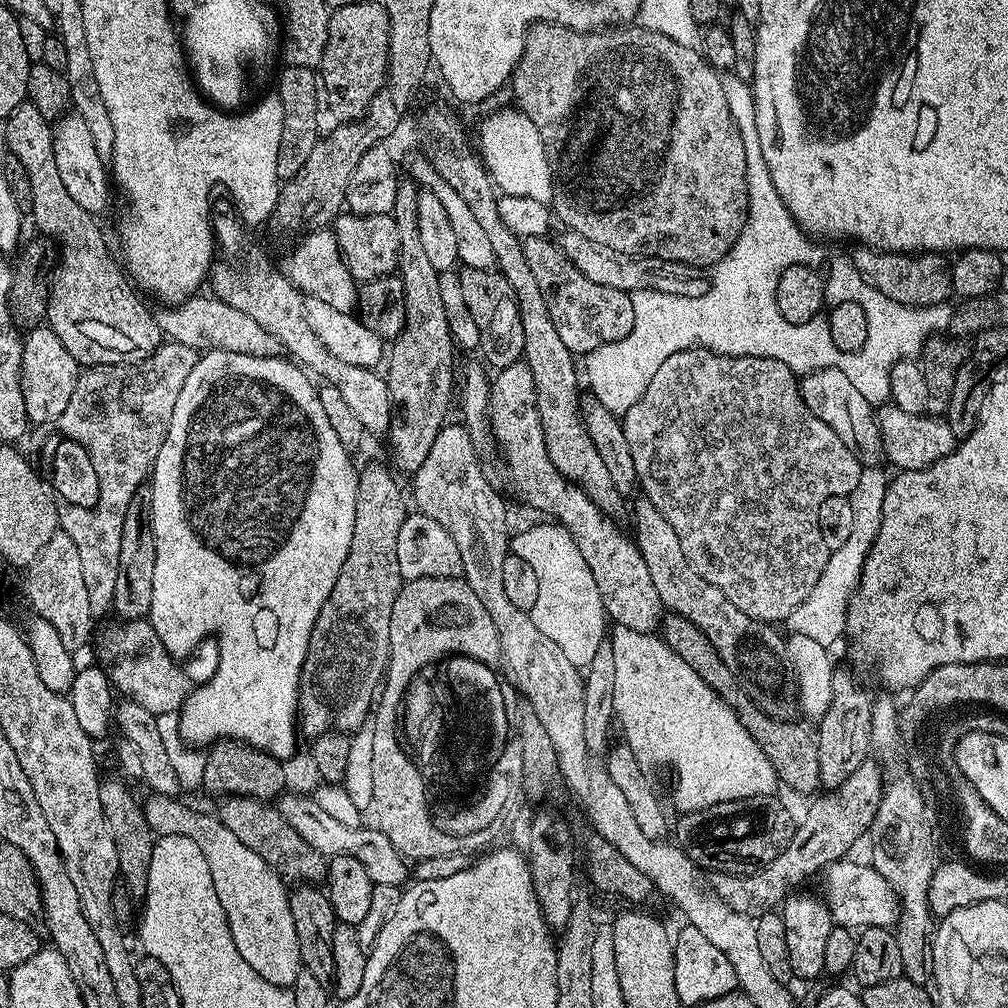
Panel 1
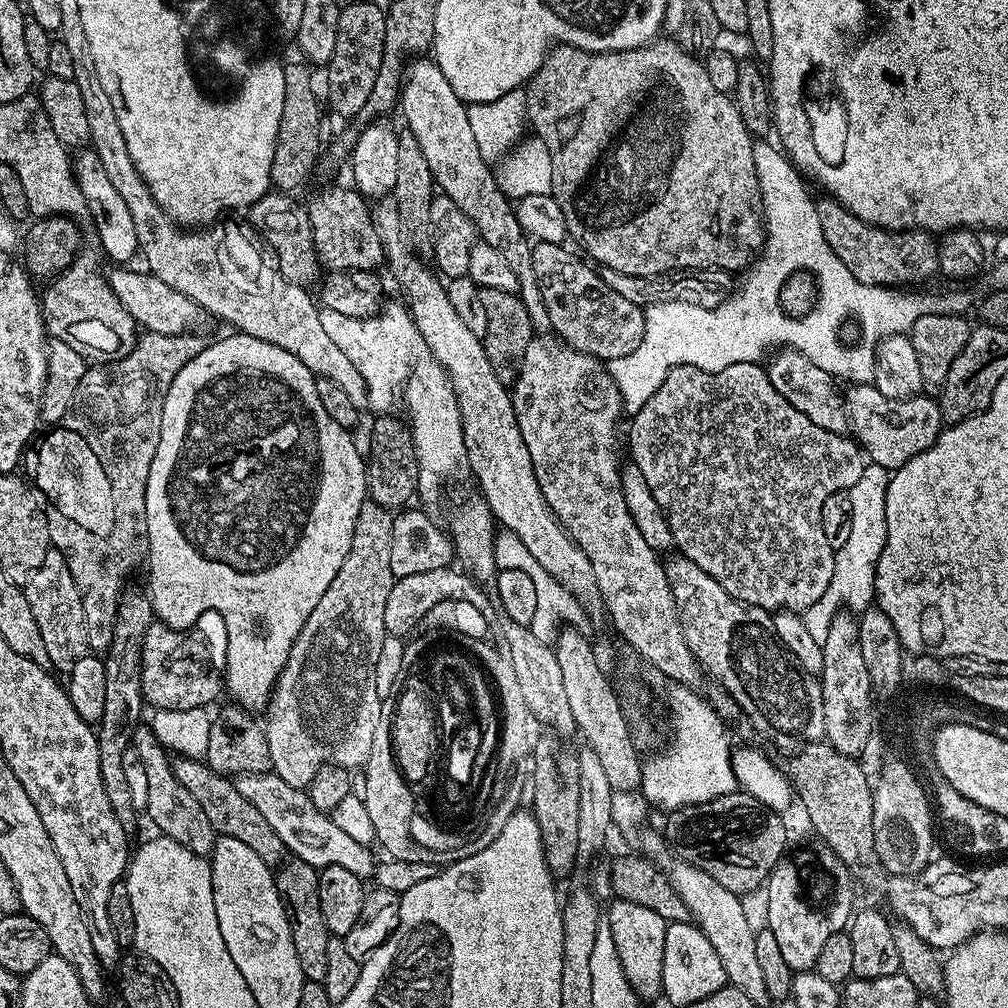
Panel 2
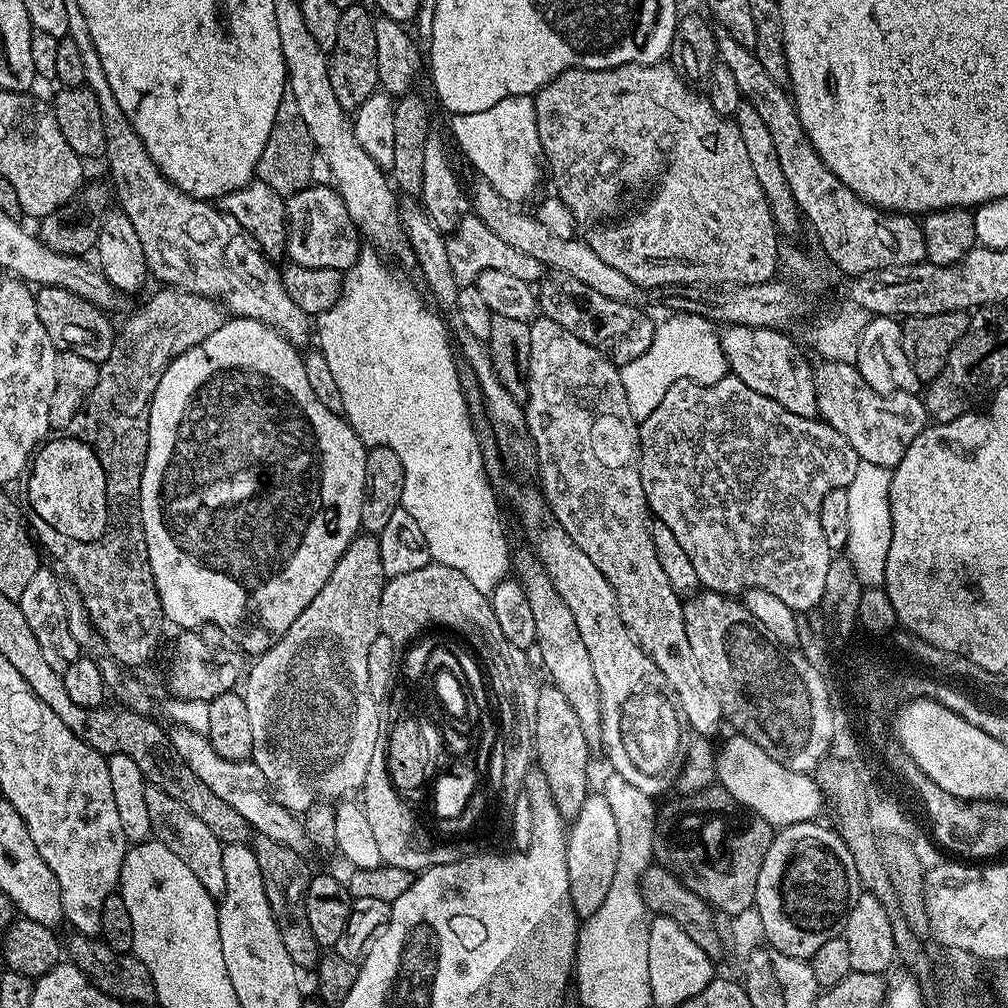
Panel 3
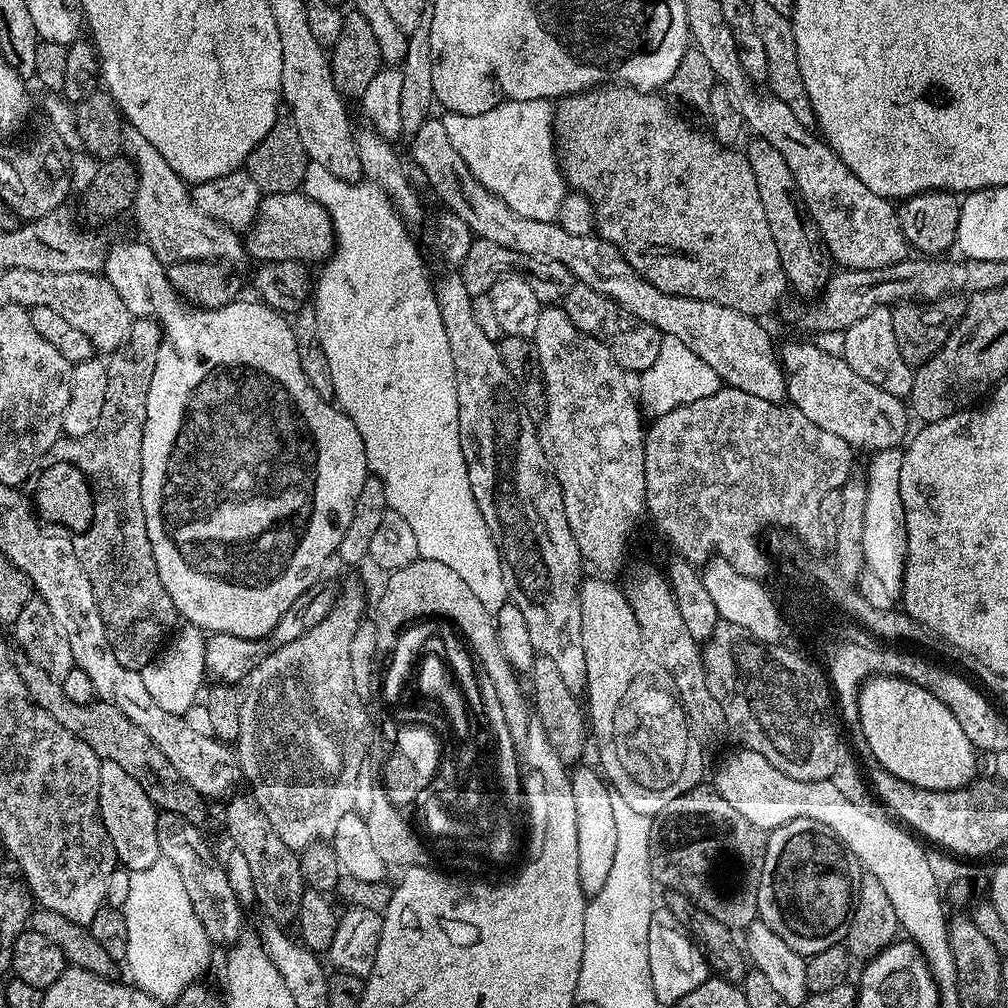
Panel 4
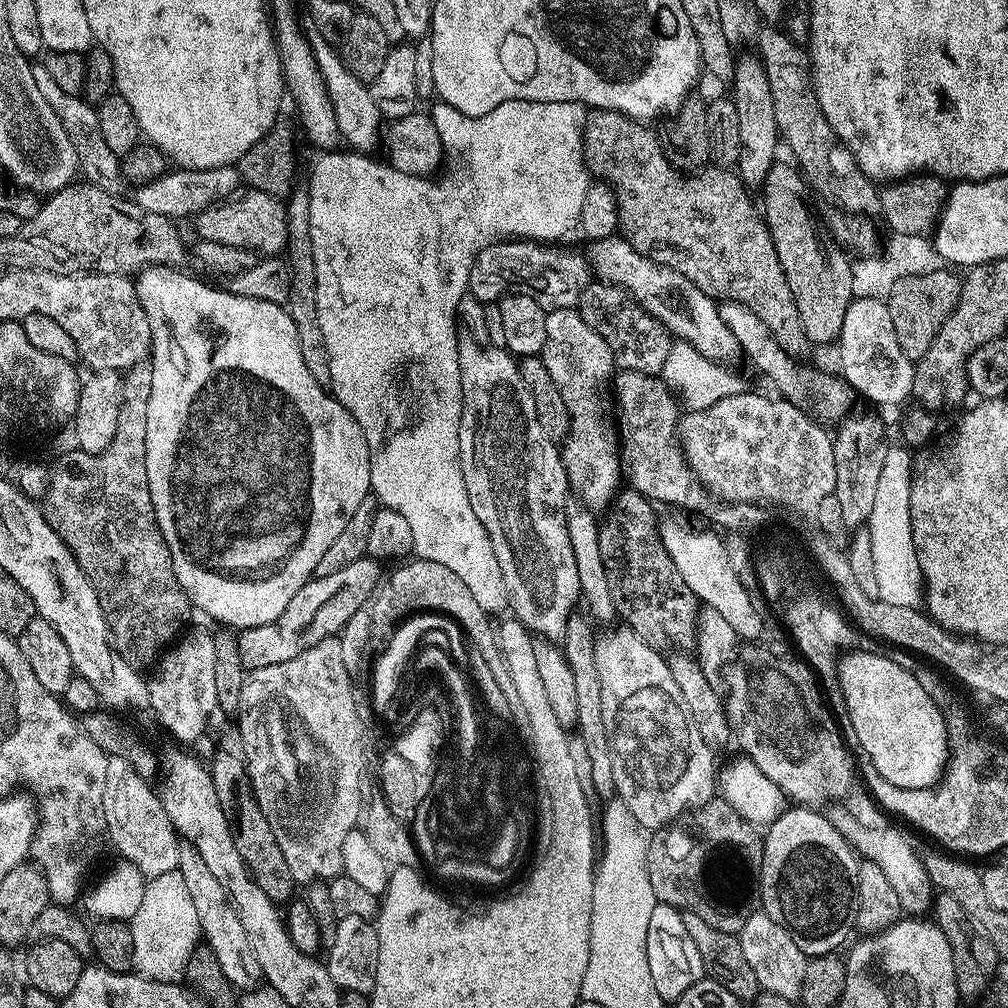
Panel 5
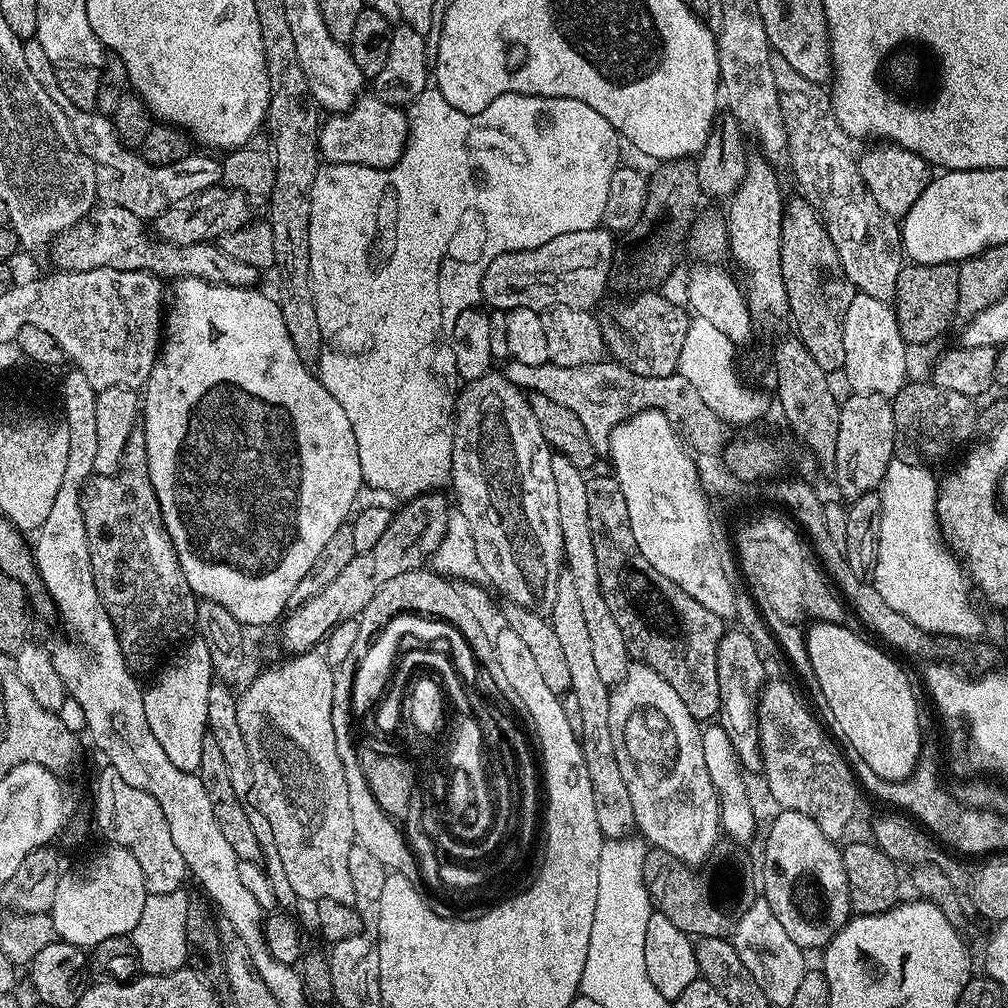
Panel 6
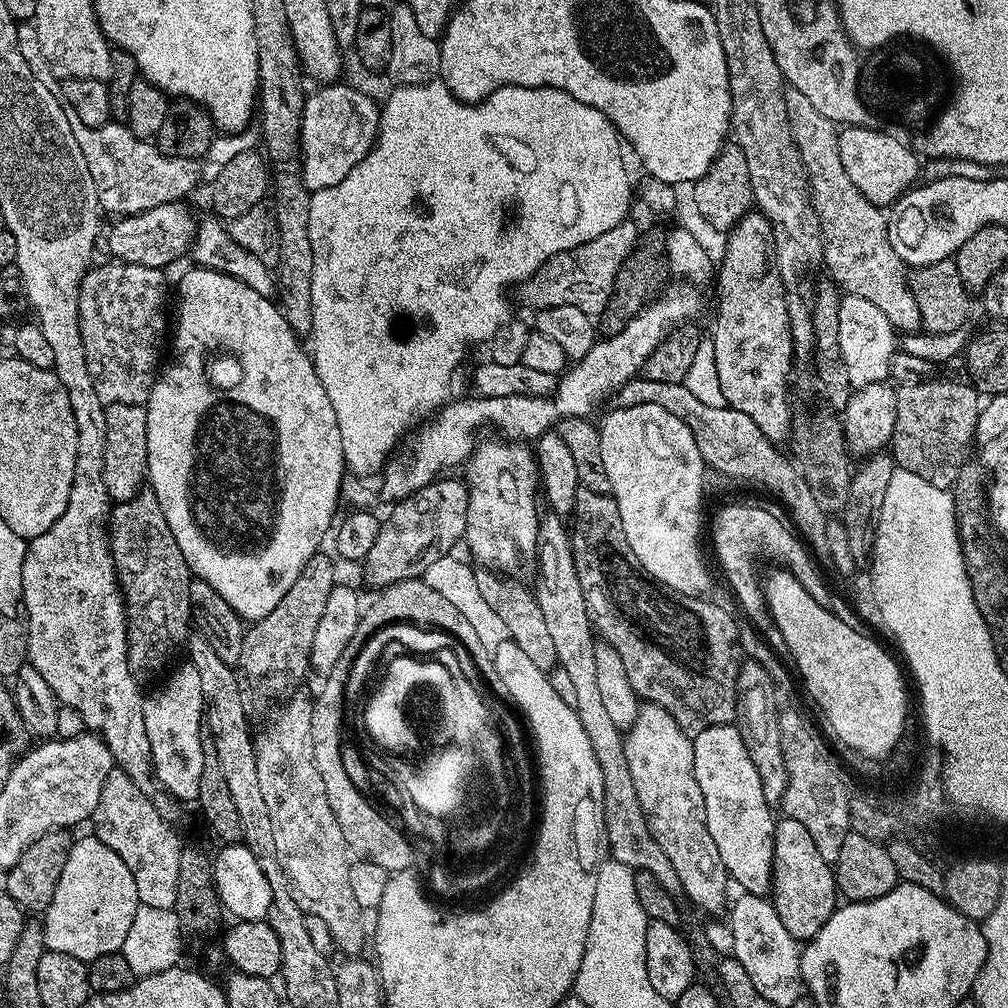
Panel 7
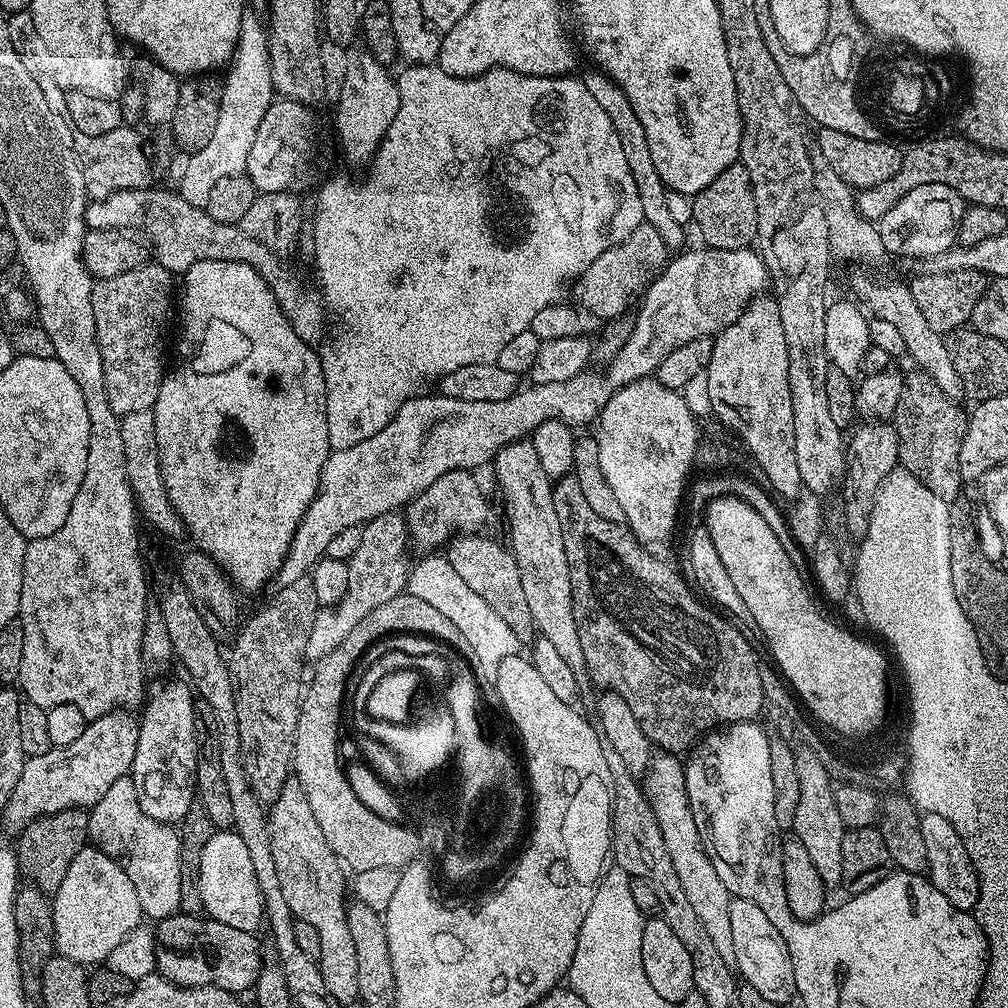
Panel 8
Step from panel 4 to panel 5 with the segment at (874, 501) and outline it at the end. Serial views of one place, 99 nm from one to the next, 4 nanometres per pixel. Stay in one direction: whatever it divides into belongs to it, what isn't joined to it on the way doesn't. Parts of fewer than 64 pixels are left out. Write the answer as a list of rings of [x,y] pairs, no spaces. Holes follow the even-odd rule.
[[[892,446],[888,449],[874,498],[874,510],[870,510],[866,527],[870,532],[880,599],[891,605],[917,607],[922,600],[924,575],[918,566],[914,530],[910,524],[910,486],[914,456],[907,447],[901,447]]]

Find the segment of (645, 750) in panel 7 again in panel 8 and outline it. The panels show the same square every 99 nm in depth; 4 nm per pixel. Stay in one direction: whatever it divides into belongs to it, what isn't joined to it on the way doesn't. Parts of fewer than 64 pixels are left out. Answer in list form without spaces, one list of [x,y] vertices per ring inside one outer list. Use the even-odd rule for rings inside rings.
[[[676,754],[653,755],[647,772],[642,777],[644,797],[652,808],[654,818],[658,822],[658,830],[662,830],[662,842],[666,842],[666,850],[670,850],[670,862],[674,862],[674,870],[682,881],[682,890],[692,909],[702,921],[706,934],[714,942],[718,954],[722,954],[724,963],[735,965],[734,938],[730,927],[730,902],[732,896],[718,878],[718,870],[714,870],[712,858],[704,849],[704,841],[700,825],[696,823],[694,805],[686,794],[686,778],[684,764]]]

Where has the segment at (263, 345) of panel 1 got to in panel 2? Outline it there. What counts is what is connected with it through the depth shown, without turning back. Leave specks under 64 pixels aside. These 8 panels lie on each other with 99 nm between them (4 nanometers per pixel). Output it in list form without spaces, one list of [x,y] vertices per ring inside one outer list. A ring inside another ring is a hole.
[[[116,266],[112,273],[107,273],[108,285],[112,288],[112,293],[119,298],[122,306],[136,320],[141,329],[166,334],[167,336],[183,336],[185,333],[196,334],[208,324],[210,314],[198,302],[186,298],[178,290],[166,286],[157,276],[153,276],[147,270],[135,272],[132,266]]]

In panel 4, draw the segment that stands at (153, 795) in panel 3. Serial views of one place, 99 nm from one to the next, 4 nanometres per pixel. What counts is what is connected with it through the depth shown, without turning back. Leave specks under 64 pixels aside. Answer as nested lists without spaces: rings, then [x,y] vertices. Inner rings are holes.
[[[161,811],[158,815],[158,846],[160,855],[168,860],[182,874],[182,886],[186,886],[186,894],[190,894],[190,903],[194,906],[194,914],[198,914],[198,922],[206,930],[208,939],[213,945],[231,946],[242,935],[242,902],[230,890],[230,878],[224,872],[224,865],[214,853],[208,849],[201,829],[186,818],[173,812]]]

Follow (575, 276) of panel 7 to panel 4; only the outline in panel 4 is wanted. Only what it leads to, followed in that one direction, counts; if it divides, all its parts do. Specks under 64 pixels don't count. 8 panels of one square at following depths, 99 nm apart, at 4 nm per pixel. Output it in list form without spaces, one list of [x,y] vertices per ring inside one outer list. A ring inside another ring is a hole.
[[[479,238],[473,239],[465,260],[458,265],[458,274],[462,282],[466,282],[466,290],[472,297],[487,294],[500,276],[521,276],[526,282],[530,282],[530,290],[538,294],[541,305],[544,306],[552,306],[563,301],[574,283],[570,270],[566,270],[562,262],[539,260],[521,252],[506,250],[506,246],[494,246],[494,242],[486,242]]]

